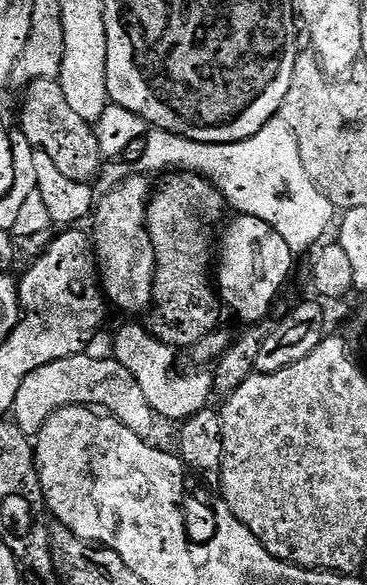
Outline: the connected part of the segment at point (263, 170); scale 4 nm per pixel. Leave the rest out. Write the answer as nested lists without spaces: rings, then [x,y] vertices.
[[[280,118],[269,120],[259,134],[230,144],[200,144],[186,136],[153,128],[143,137],[135,168],[141,174],[180,170],[205,177],[221,191],[226,205],[234,213],[267,222],[267,226],[283,234],[283,242],[287,242],[295,254],[307,251],[335,224],[333,203],[318,190],[311,178],[307,178],[291,126]]]

